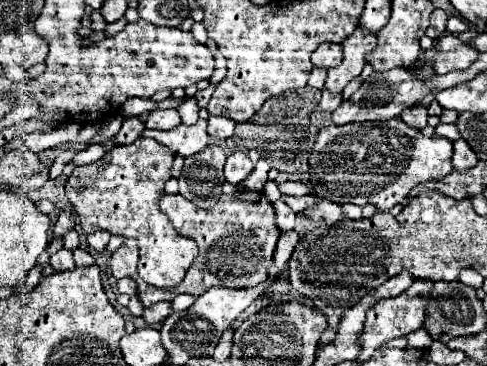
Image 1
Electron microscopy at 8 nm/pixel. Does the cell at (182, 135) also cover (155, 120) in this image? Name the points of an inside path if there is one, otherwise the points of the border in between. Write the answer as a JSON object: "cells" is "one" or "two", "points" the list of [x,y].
{"cells":"two","points":[[146,128],[153,130],[170,130],[171,128],[177,127],[178,125],[180,125],[180,123],[182,123]]}

